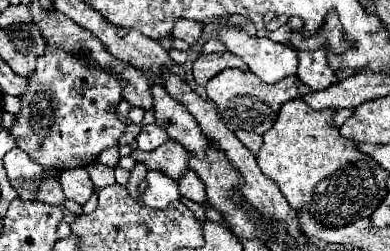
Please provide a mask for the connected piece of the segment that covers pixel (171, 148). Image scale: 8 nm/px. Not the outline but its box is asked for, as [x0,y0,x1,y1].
[133,141,189,181]

